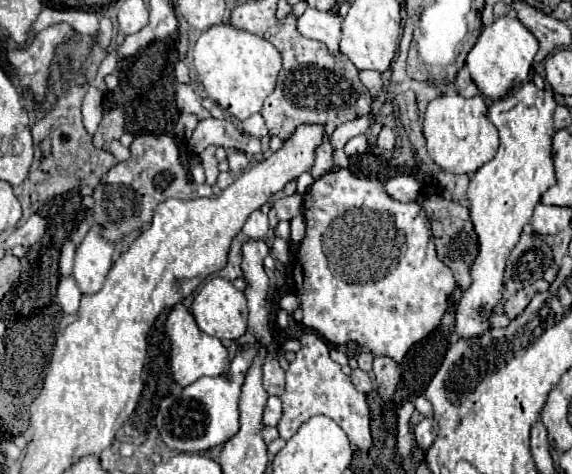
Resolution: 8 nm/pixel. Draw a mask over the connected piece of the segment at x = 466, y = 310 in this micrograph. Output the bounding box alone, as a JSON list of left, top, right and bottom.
[456,82,556,338]

